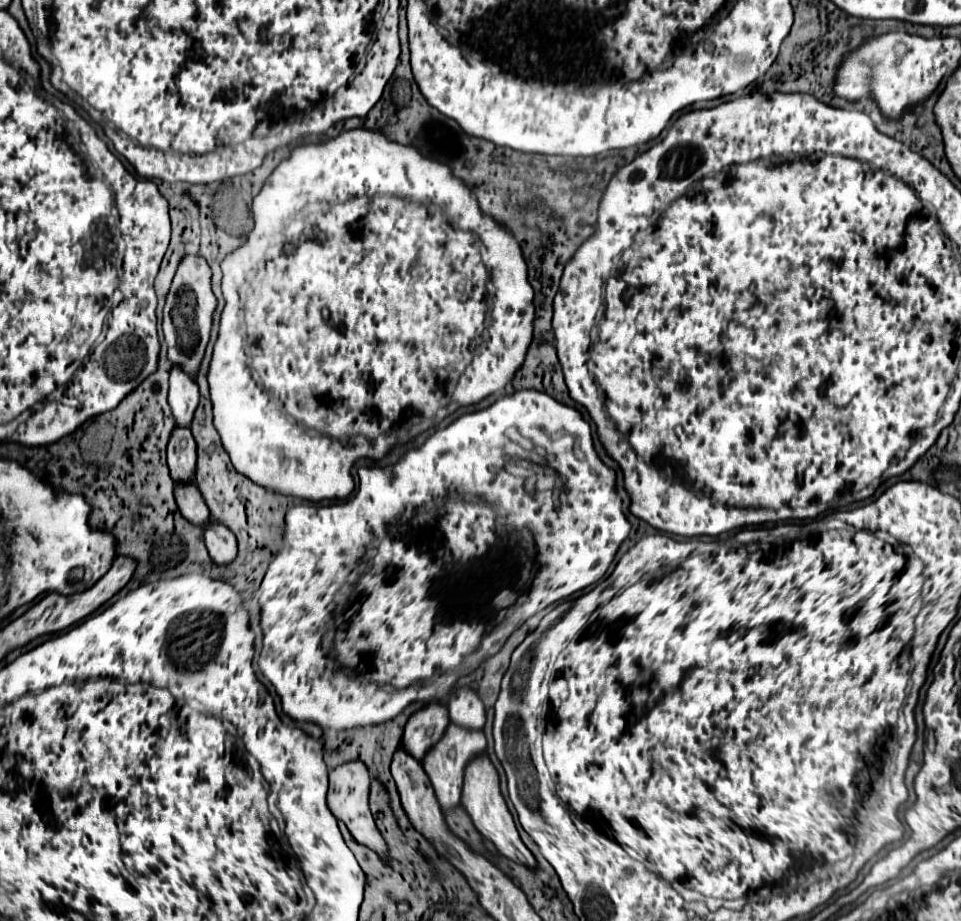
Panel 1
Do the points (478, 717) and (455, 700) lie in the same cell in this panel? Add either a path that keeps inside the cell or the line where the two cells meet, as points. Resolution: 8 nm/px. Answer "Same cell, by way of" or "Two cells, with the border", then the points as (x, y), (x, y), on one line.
Same cell, by way of (464, 710)

